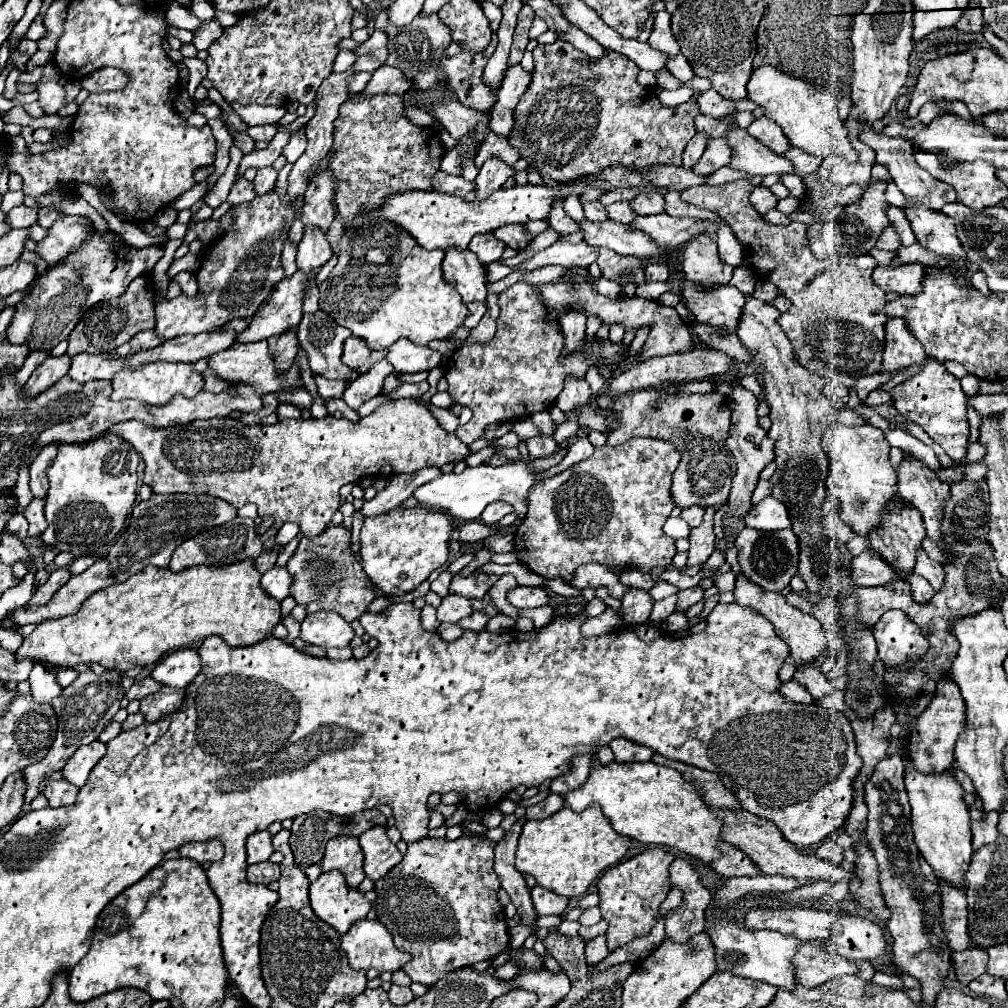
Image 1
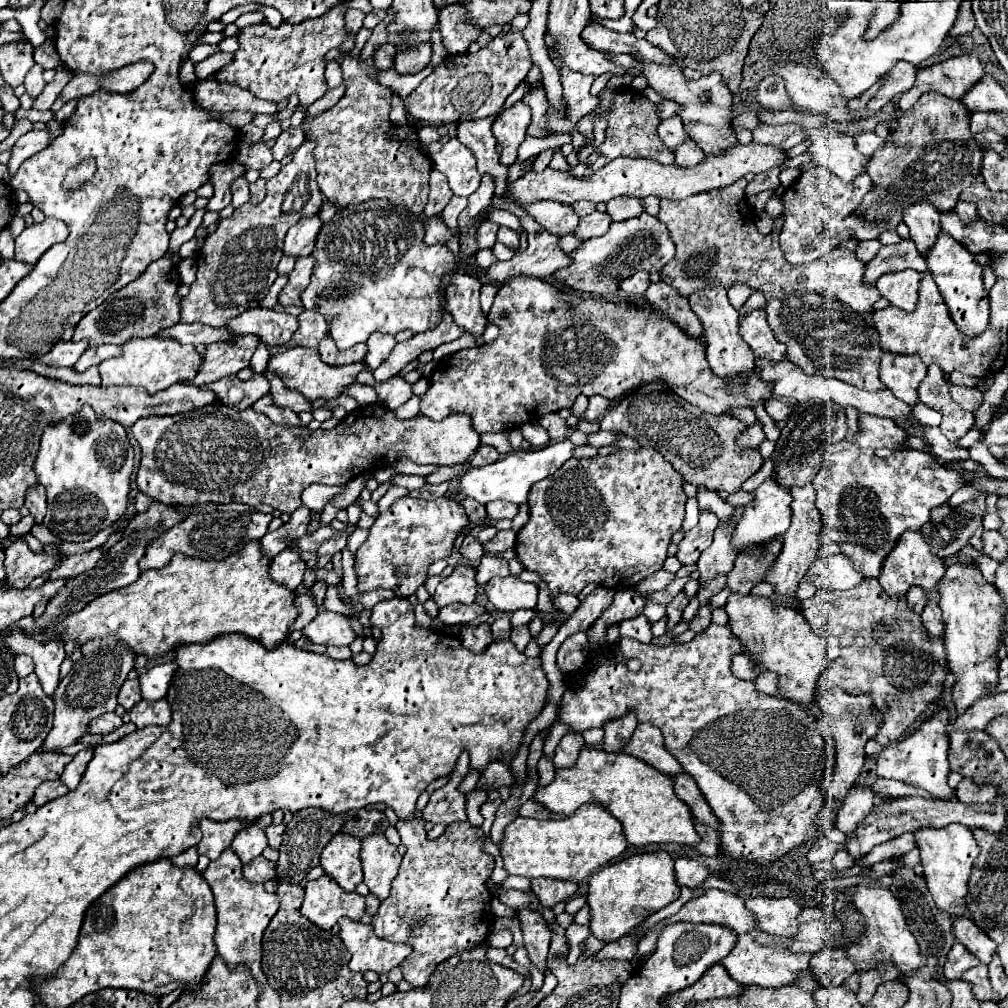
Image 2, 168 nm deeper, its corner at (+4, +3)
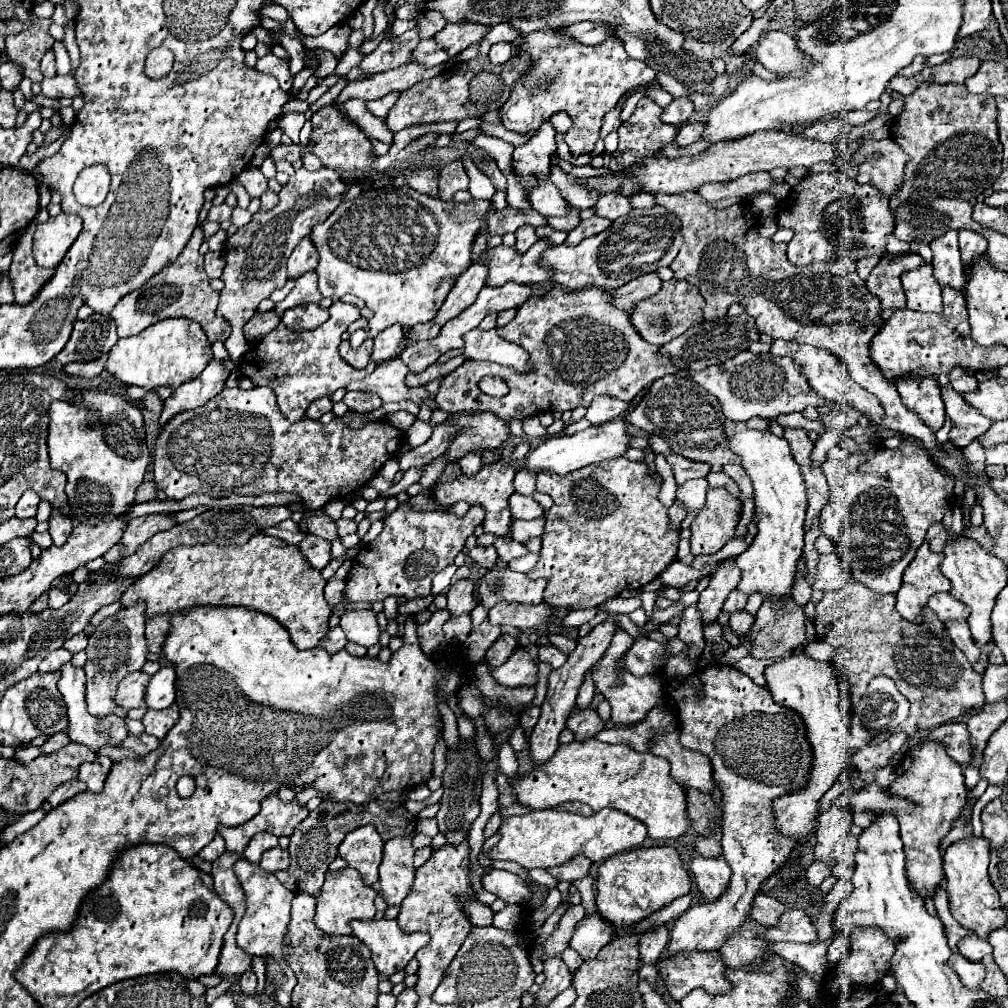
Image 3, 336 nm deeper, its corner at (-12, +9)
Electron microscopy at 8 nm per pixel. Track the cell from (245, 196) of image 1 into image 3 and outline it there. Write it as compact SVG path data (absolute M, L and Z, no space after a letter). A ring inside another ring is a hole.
M248 167L244 173L240 173L240 177L236 177L236 181L248 191L250 197L260 197L268 189L268 179L256 167Z

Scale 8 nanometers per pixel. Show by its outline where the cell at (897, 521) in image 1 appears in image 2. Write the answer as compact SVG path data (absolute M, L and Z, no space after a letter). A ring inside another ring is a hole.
M918 529L918 531L904 531L904 535L900 535L894 549L888 553L888 557L882 563L878 581L880 581L882 589L888 595L906 595L906 591L912 585L918 585L924 591L930 591L930 589L934 589L938 585L938 581L942 577L944 577L942 561L936 555L932 555L930 545L926 543L922 529Z

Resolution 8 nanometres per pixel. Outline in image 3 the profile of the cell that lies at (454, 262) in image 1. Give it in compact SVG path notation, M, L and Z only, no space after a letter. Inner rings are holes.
M474 329L468 335L464 335L464 357L506 365L516 373L532 371L532 367L528 365L528 353L524 353L520 345L502 339L496 333L496 329L490 329L490 331Z

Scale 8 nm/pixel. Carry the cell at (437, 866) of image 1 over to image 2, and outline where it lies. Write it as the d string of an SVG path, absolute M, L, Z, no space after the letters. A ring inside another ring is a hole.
M412 819L408 823L396 823L396 829L402 837L402 845L406 845L406 855L402 859L402 867L392 881L390 895L380 903L372 927L374 933L382 939L392 943L408 943L412 945L410 959L400 965L404 979L414 987L422 987L428 983L432 971L446 961L448 957L464 951L474 949L480 943L488 943L492 927L494 927L494 913L490 907L492 895L488 889L488 879L494 869L494 857L484 851L484 831L472 827L468 821L452 823L438 839L428 839L424 831L424 819Z

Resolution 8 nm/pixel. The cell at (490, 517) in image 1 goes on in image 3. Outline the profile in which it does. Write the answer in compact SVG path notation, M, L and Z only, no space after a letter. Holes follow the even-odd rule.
M514 493L510 497L510 511L514 519L538 519L544 515L544 509L532 499L532 497L524 497L520 493Z

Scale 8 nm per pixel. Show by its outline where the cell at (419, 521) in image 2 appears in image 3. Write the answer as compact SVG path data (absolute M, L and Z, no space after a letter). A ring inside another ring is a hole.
M400 503L394 513L384 521L386 527L384 531L368 545L364 545L358 555L352 559L352 567L346 577L346 589L344 595L348 601L384 601L386 597L406 597L406 599L416 599L416 597L426 597L432 591L432 579L438 571L442 571L446 565L454 563L454 557L464 549L466 537L474 533L474 529L480 525L484 517L484 509L480 505L470 507L470 511L464 517L456 517L454 513L448 513L444 509L436 511L414 511L408 503Z

